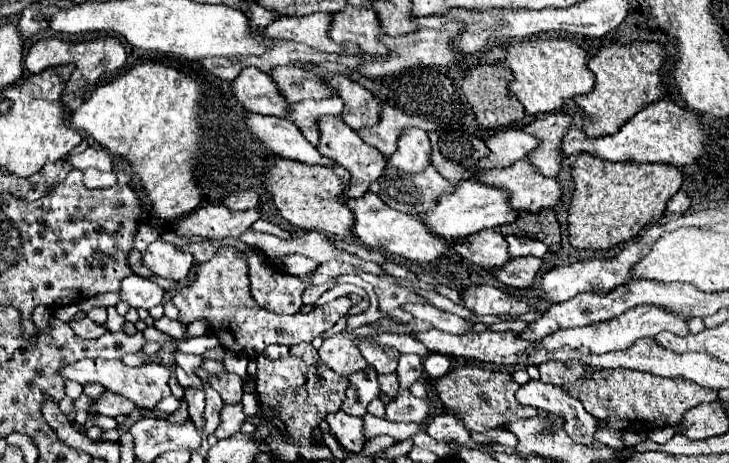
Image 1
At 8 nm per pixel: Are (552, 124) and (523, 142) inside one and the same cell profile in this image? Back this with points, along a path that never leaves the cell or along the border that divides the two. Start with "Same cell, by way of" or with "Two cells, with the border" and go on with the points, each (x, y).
Two cells, with the border (520, 130), (539, 139), (538, 148), (530, 151), (527, 158)

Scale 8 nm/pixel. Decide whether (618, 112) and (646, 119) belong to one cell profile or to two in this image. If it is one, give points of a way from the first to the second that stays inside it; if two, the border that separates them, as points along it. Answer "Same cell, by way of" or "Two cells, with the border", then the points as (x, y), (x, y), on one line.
Two cells, with the border (577, 123), (583, 134), (591, 138), (614, 135), (626, 121), (632, 119), (642, 109), (645, 109), (652, 103), (656, 103), (656, 101), (667, 99)

